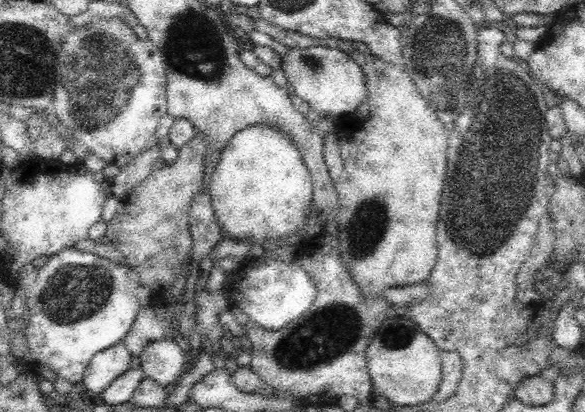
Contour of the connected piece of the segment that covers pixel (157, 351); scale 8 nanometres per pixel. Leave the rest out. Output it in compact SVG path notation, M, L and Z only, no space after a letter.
M171 334L149 343L140 354L140 368L145 376L161 386L167 386L182 375L184 353L178 339Z

